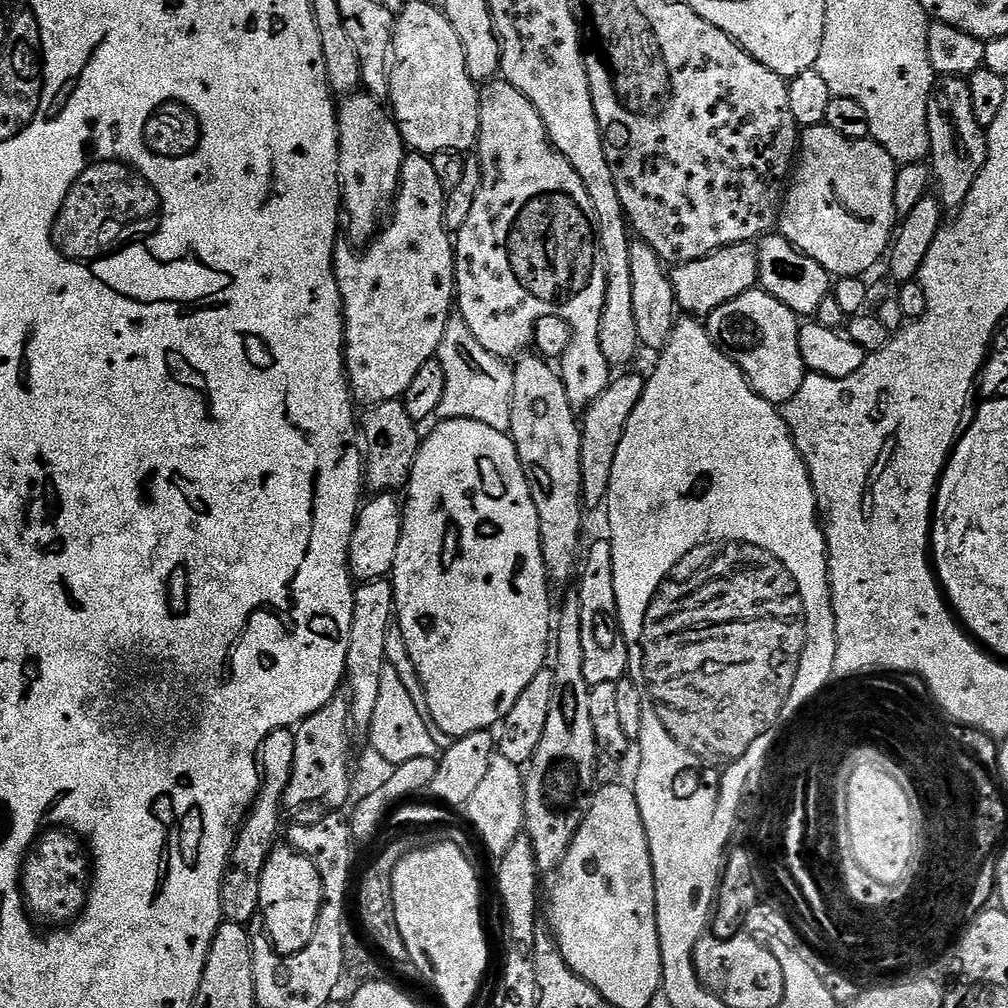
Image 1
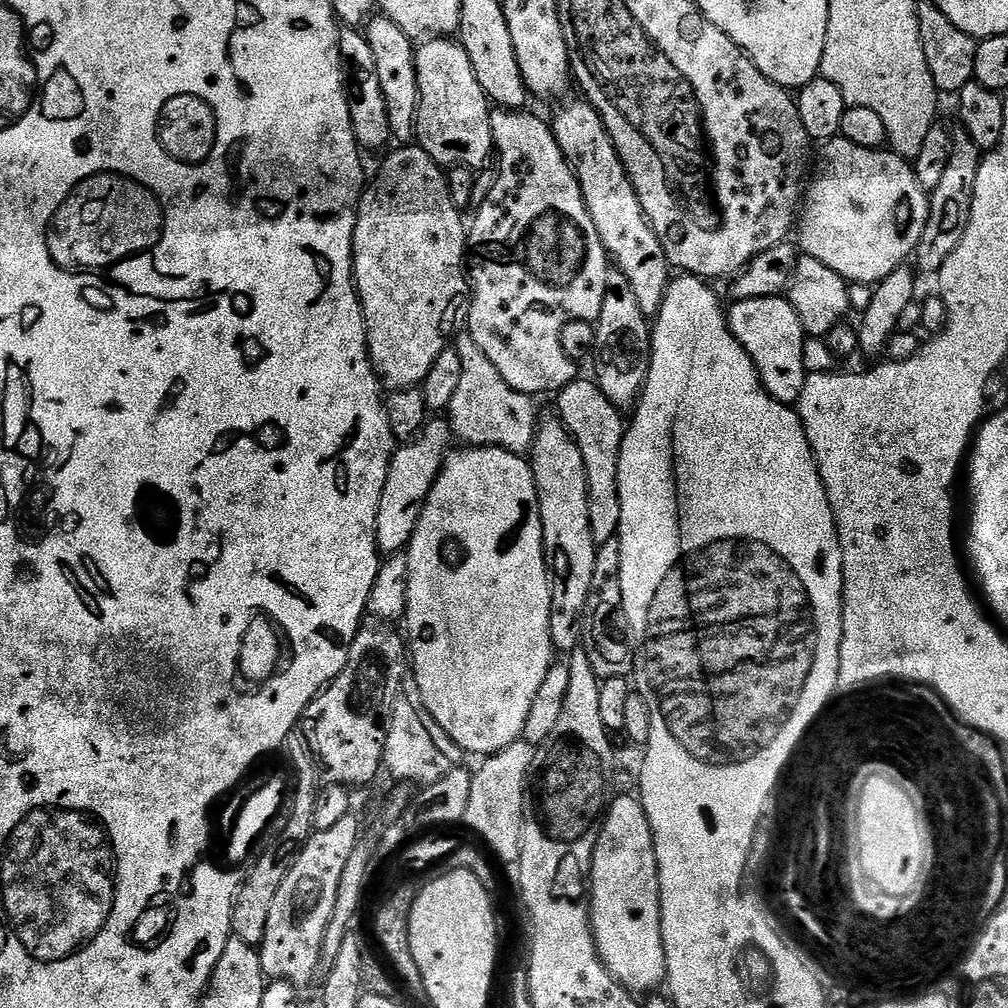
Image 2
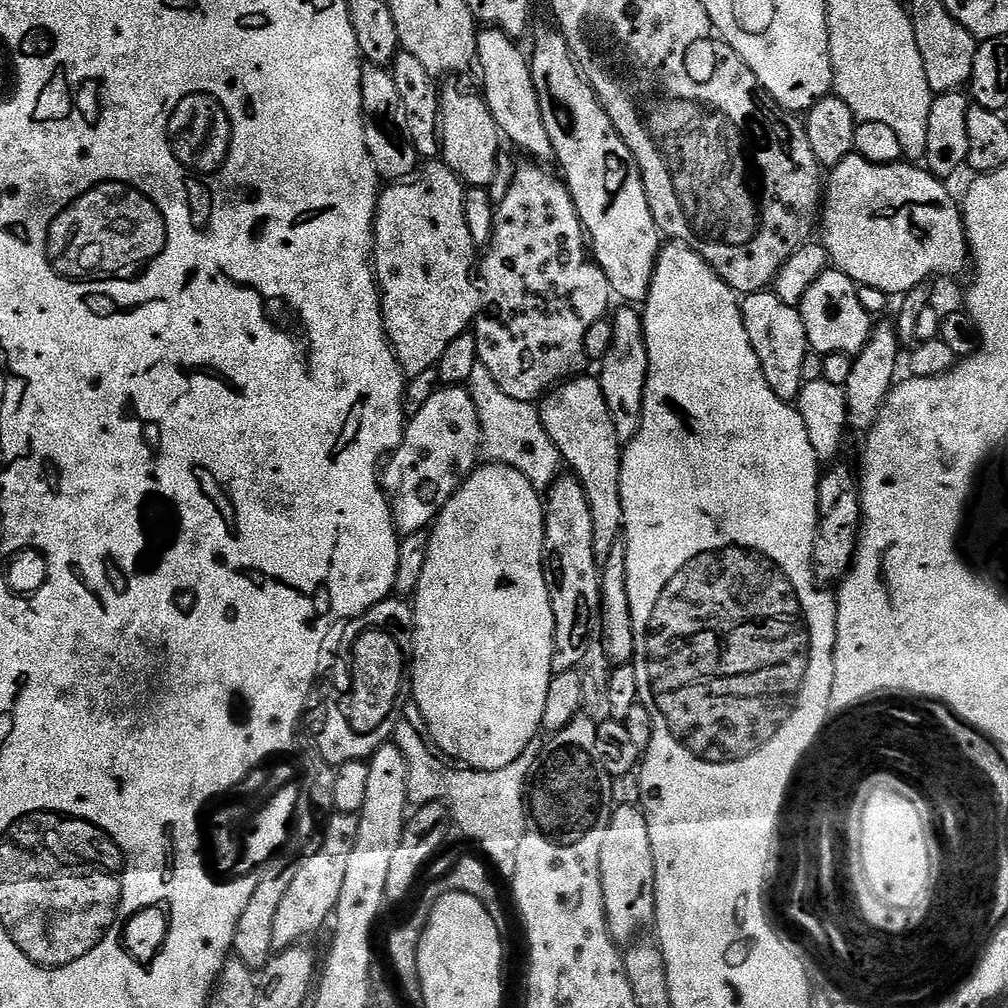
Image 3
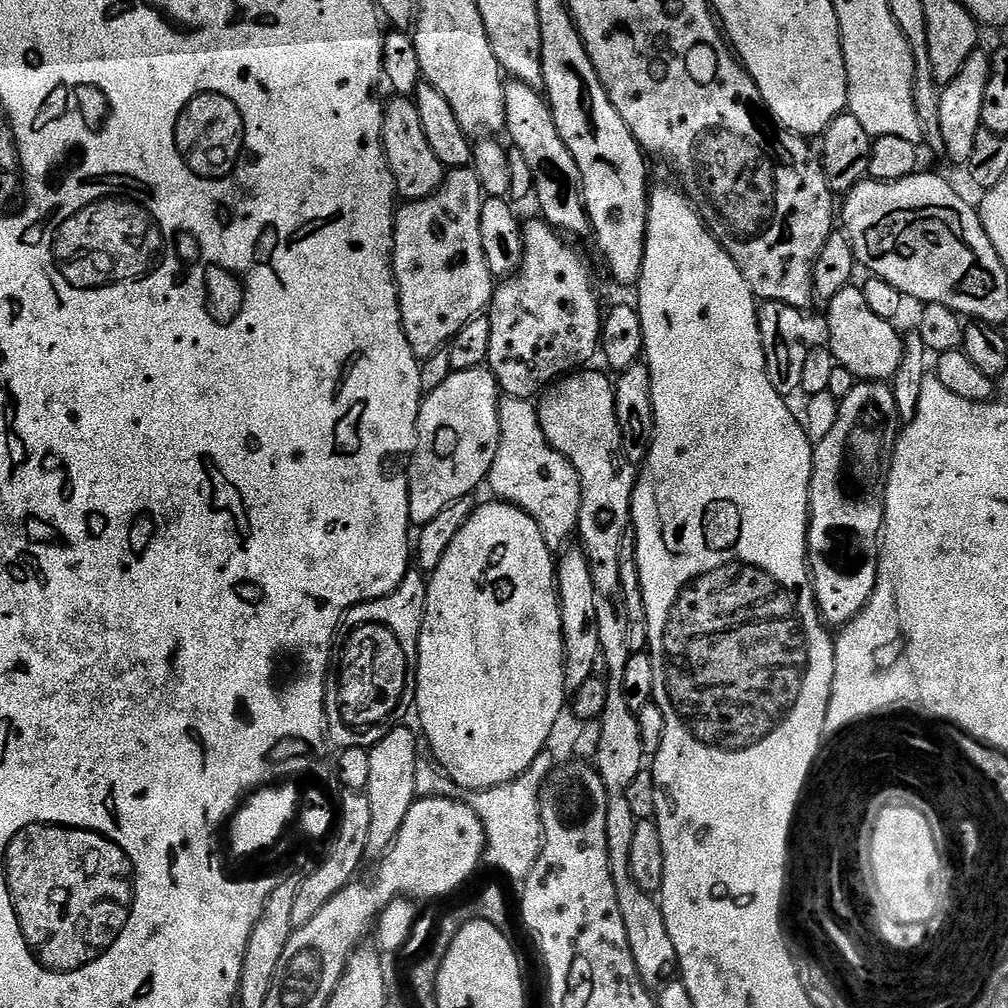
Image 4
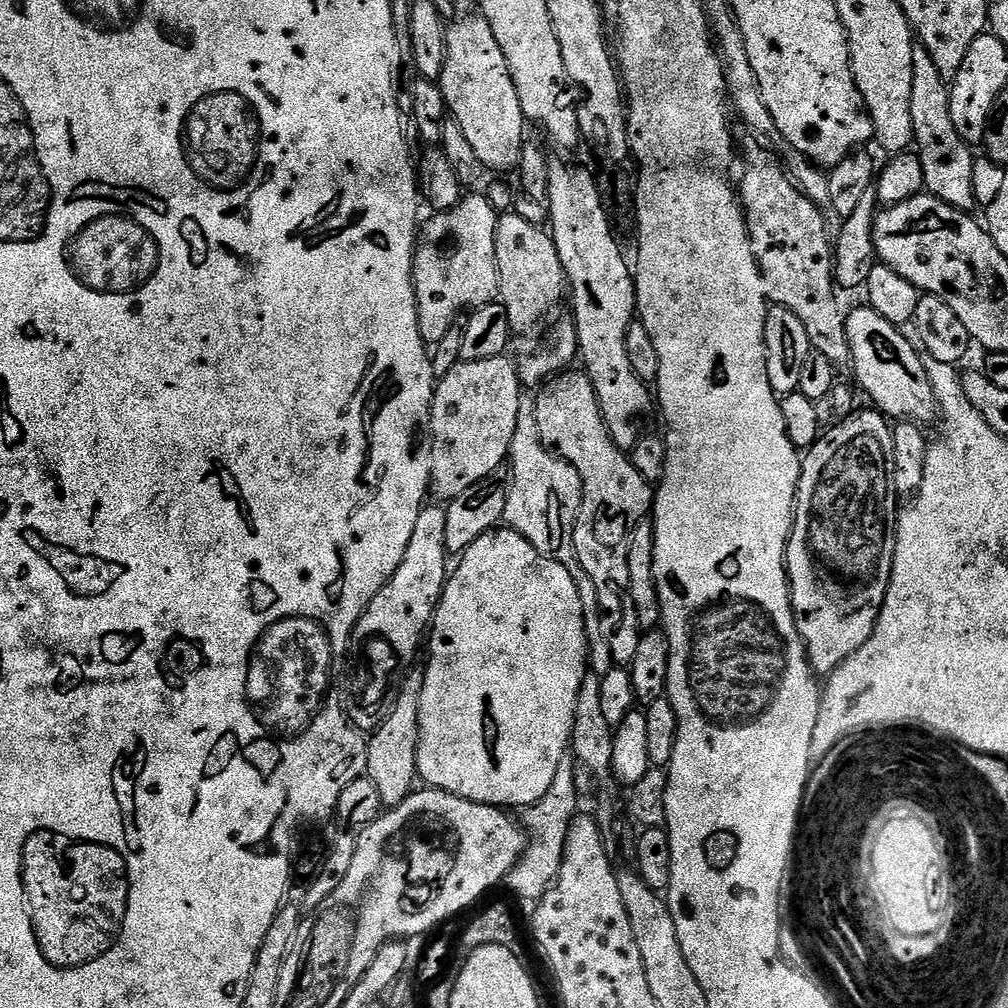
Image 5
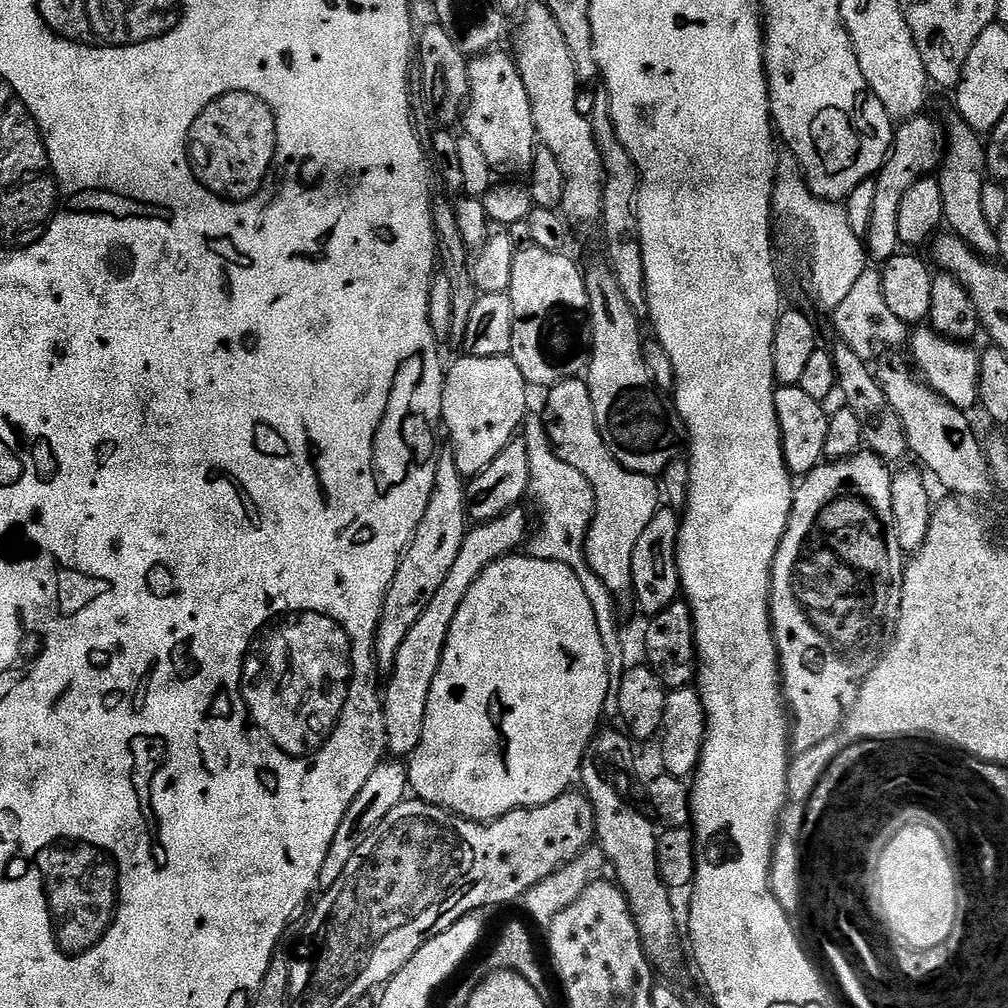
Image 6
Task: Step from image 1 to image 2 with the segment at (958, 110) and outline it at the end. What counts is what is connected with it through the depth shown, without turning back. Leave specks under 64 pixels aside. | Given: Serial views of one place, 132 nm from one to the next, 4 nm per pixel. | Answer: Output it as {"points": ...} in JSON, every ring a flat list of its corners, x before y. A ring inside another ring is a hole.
{"points":[[962,126,953,127,951,134,950,163,946,165,946,170,942,173,942,182,938,182,936,189,930,193,926,230,914,253,914,268,921,277,935,277,940,273,942,262,946,262,946,258,950,258,950,254,958,250,962,242,962,234,966,234,966,226,970,222,972,213,974,186,978,178,982,153,980,148,974,146,970,134,966,134]]}

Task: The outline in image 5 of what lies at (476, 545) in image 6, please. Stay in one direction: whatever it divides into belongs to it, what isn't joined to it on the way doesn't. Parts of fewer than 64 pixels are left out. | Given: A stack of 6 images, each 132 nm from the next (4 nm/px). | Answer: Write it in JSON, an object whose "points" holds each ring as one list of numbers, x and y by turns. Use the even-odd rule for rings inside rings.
{"points":[[409,671,400,689,400,697,390,714,368,736,368,779,378,786,380,803,385,809,397,808,407,796,412,795,418,784,418,706,424,685,423,671]]}

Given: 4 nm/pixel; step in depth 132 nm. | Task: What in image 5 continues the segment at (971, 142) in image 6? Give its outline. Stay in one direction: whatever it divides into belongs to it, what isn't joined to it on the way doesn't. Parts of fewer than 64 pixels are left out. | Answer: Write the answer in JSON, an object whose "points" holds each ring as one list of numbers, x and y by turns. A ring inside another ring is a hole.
{"points":[[918,42,913,43,914,66,912,67,912,86,910,90,910,120,912,122,912,138,915,155,922,162,925,189,931,195,938,196,971,213,977,207,974,198,974,155,973,145,967,144,958,134,953,119,950,118,949,81,942,78,938,66,934,66,934,58]]}

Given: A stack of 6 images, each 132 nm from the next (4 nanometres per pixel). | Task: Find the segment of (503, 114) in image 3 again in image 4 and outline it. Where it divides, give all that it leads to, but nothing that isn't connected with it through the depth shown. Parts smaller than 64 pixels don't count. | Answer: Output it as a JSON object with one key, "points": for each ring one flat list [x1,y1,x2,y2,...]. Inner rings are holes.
{"points":[[509,79,504,85,504,101,504,132,512,139,511,147,522,150,522,158,526,158,526,166,530,166,534,200,540,203,539,215,561,234,587,237,590,225,584,205,584,191,580,189,580,171,574,162,574,154,566,150,562,134,558,134,558,126,554,126,554,114,547,99,520,80]]}

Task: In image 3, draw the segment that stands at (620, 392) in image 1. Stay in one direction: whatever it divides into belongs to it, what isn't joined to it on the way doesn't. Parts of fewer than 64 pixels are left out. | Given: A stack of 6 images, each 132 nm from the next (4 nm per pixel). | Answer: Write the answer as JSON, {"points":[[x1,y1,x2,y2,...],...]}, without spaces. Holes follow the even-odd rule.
{"points":[[581,374,569,378,559,386,551,389,543,397,539,405,542,426,546,434,554,442,560,452,560,459,570,467,571,475,579,480,582,490,586,494,586,502,590,502,590,522,594,522,594,550,597,561,604,561,610,550,618,543,622,536,624,515,622,514,622,490,620,489,620,457,622,442,614,430,614,418,610,418,610,406,606,406,606,394,602,394,602,386,595,375]]}

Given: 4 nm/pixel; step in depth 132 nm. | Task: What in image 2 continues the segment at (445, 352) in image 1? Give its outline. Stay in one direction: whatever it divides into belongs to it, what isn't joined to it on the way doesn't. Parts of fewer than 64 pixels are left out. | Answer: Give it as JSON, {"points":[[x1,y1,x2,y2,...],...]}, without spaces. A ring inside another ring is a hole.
{"points":[[467,334,457,335,454,340,454,347,458,358,462,360,462,379,459,382,458,390,454,394,454,402,450,402,450,406,446,410,447,419,450,421,450,427,457,441,463,442,468,446,478,448,504,448,508,452,524,454,531,449,532,440,536,437,536,426,538,423,538,411,532,405,533,397,526,392,514,390,506,382,506,378,502,378,502,374,498,374,494,362,490,362,490,358,486,358,486,354,482,354,482,350,478,350,478,342,474,342,474,338]]}

